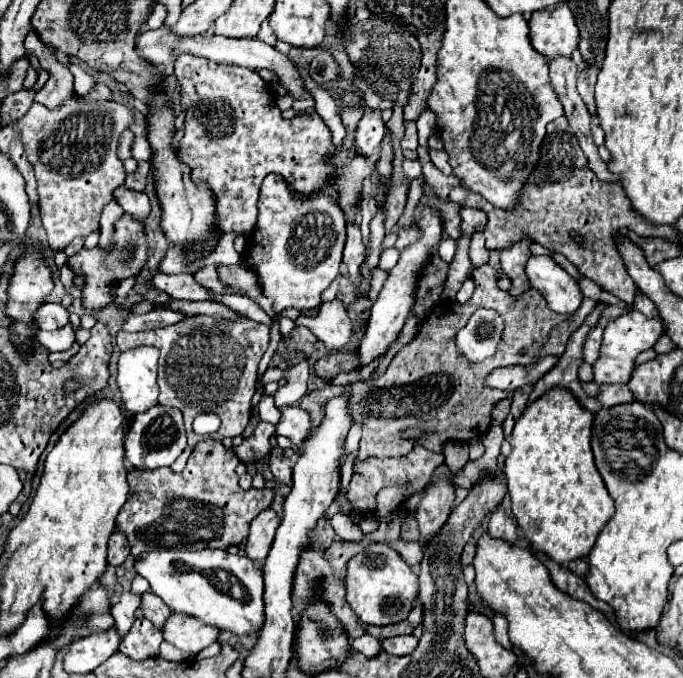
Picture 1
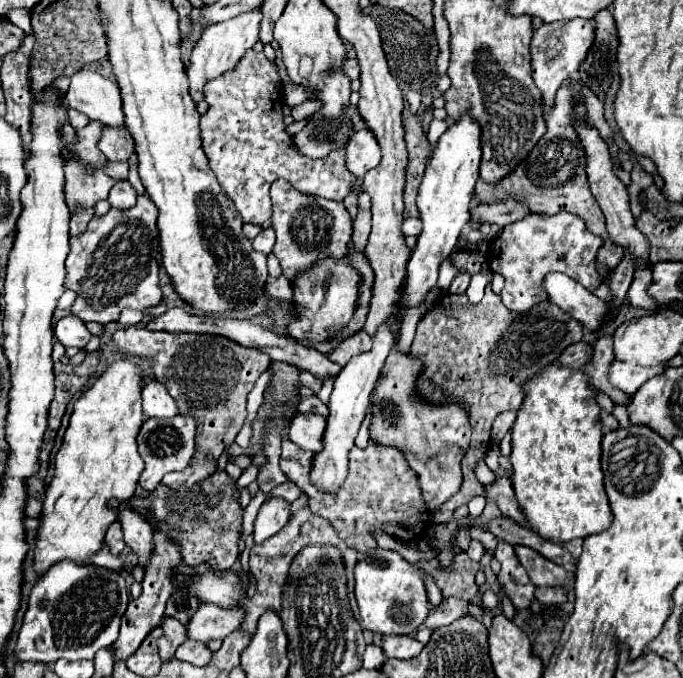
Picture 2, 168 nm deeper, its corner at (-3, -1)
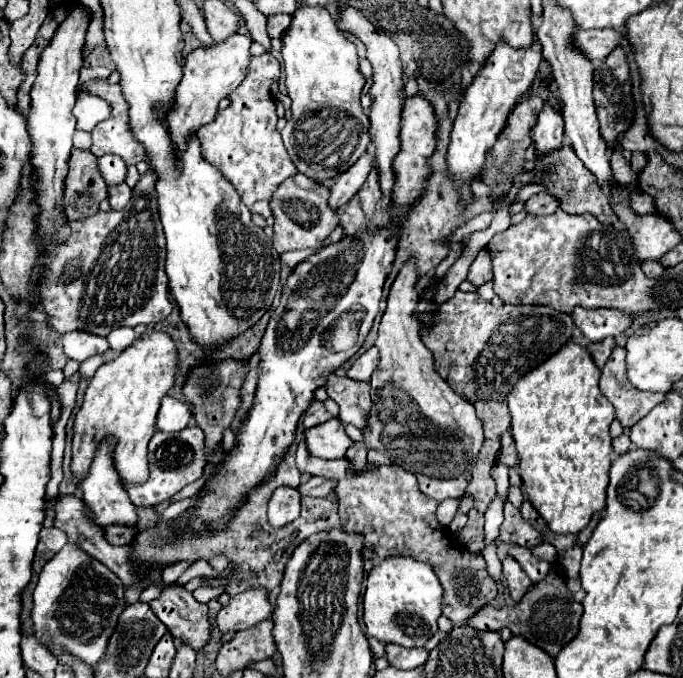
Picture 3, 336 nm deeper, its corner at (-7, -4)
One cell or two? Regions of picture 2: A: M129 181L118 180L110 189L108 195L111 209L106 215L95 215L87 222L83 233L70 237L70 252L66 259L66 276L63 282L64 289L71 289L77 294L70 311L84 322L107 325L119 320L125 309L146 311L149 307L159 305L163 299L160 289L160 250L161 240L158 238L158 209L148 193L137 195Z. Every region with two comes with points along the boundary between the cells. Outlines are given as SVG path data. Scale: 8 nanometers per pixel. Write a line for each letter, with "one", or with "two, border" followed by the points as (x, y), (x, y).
A: two, border (138, 195), (135, 203), (129, 208), (112, 208)

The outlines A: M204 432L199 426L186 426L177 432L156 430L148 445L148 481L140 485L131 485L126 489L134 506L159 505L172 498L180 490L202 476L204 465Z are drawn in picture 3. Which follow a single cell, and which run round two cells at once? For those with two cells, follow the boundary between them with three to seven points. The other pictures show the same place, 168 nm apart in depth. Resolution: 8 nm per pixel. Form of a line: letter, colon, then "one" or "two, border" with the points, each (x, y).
A: one

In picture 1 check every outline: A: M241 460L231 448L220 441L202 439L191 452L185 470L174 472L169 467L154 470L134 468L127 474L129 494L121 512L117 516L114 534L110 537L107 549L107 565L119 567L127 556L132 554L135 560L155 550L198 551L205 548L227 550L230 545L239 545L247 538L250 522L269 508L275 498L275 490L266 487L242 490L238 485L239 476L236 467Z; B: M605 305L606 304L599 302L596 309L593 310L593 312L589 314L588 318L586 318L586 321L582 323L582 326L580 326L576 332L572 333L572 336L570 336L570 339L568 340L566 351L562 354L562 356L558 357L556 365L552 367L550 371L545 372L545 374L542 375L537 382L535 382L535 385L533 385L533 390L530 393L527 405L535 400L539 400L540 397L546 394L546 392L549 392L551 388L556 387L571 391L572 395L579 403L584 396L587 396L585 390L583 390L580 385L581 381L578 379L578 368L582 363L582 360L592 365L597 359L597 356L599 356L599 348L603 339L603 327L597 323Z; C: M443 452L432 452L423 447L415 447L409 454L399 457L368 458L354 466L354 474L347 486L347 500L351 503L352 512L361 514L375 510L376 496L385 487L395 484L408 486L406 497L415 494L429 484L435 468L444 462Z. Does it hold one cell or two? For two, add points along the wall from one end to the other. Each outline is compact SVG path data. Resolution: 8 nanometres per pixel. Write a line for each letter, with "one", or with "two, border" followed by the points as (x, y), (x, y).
A: two, border (116, 529), (127, 539), (131, 553)
B: two, border (596, 324), (591, 327), (584, 337), (582, 344), (583, 359)
C: one

